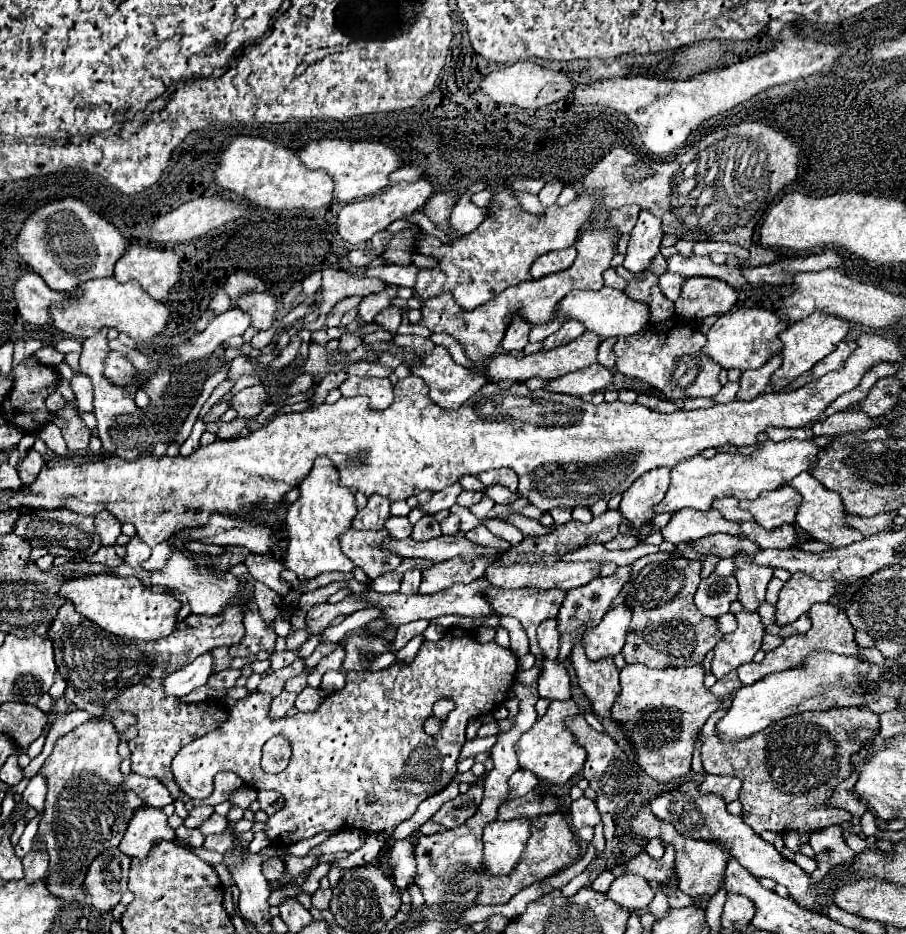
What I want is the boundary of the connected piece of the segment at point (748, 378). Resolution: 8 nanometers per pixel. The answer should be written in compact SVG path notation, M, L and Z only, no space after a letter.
M775 355L773 359L769 359L761 369L755 369L755 371L743 371L741 375L741 389L737 393L737 399L743 399L743 401L751 401L755 397L759 397L761 393L765 393L767 385L769 385L769 377L779 369L779 365L783 363L783 357L781 355Z

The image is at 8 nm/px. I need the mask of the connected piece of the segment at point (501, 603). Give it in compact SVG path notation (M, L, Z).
M489 589L487 593L487 599L491 601L491 607L499 613L499 615L511 615L515 619L521 621L525 633L529 639L530 652L536 656L536 662L534 666L527 671L519 671L517 678L526 686L532 686L537 679L540 667L539 664L543 655L541 649L538 646L538 641L535 641L535 631L539 627L539 623L543 623L545 619L551 619L551 617L557 617L559 613L559 607L561 607L561 601L565 597L565 591L563 589L545 589L545 591L539 591L539 589L517 589L517 591L509 591L509 589Z

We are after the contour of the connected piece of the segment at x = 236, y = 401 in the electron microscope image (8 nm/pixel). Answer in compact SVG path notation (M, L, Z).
M263 385L247 387L231 397L231 407L239 413L239 417L253 417L261 413L261 405L267 399L267 389Z

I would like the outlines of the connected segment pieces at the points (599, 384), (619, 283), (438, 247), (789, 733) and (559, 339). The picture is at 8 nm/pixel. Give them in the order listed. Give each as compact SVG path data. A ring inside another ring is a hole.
M595 363L551 381L547 385L547 391L583 397L587 393L599 393L599 391L609 389L609 385L613 383L613 377L615 377L613 369L603 367L601 363Z
M607 269L607 271L603 273L603 279L605 279L605 285L609 285L609 287L625 289L625 279L621 279L613 269Z
M583 193L563 207L553 203L543 215L533 215L523 207L503 207L491 203L487 207L485 221L475 231L455 239L453 243L441 243L437 237L423 233L417 241L417 253L439 259L439 267L419 271L415 293L421 299L429 299L451 291L459 307L467 311L477 309L479 305L503 293L507 287L531 281L529 267L539 255L571 247L597 203L597 193Z
M859 707L791 715L755 733L755 737L735 743L721 743L715 731L709 731L705 723L701 731L701 761L709 773L733 775L743 781L739 793L739 801L743 803L741 819L755 833L785 833L789 829L817 831L851 819L851 815L843 809L835 809L835 817L817 817L817 813L823 809L823 801L833 793L833 789L849 777L851 753L859 749L863 741L871 741L877 731L879 717L873 711ZM851 731L859 733L857 743L849 739Z
M565 321L559 331L555 331L553 335L549 335L543 341L543 349L555 349L559 345L565 345L565 343L577 339L579 335L583 335L583 331L585 331L585 327L579 321Z

